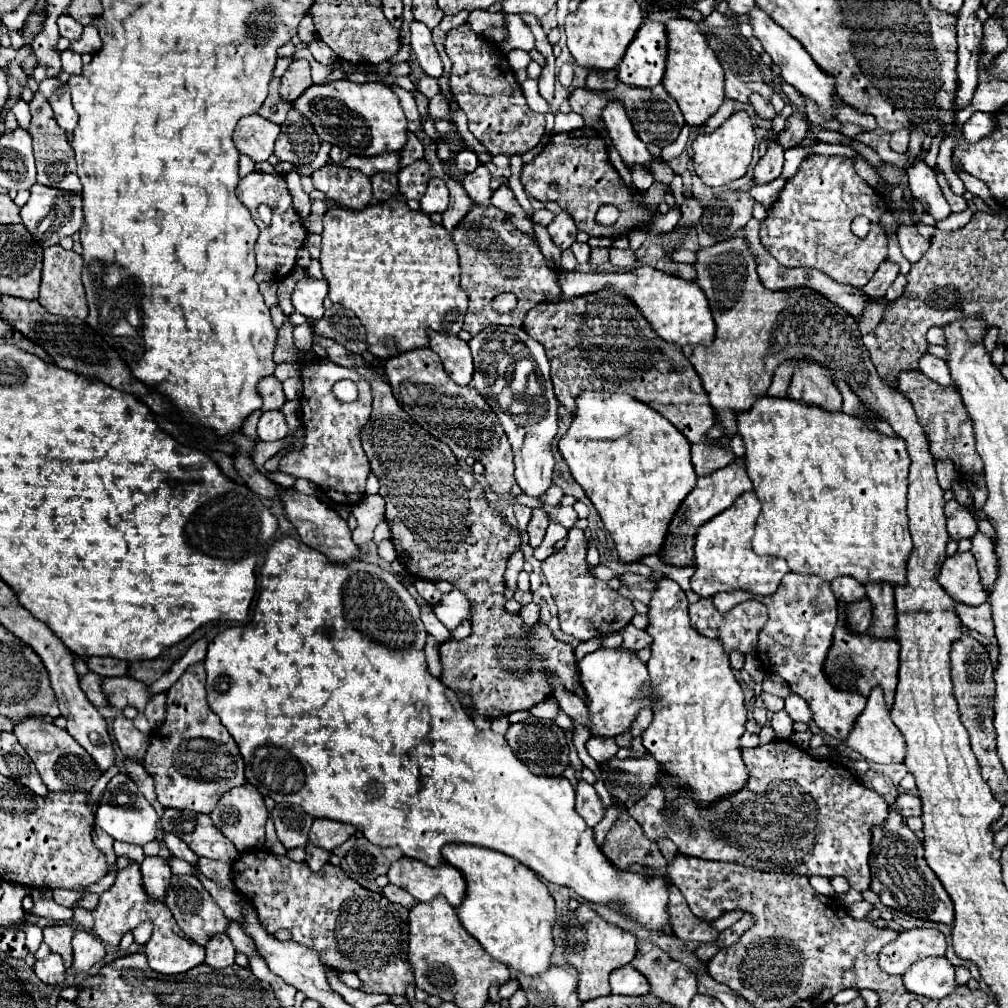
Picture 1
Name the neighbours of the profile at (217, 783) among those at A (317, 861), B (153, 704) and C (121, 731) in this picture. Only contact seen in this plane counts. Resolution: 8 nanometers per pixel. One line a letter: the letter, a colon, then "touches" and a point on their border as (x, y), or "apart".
A: apart
B: touches (165, 712)
C: touches (147, 746)

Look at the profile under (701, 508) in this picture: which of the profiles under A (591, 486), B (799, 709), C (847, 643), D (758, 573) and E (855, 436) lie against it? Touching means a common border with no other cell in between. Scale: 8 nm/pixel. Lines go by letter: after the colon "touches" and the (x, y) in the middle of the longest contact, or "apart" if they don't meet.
A: touches (675, 513)
B: apart
C: apart
D: touches (710, 519)
E: touches (747, 474)

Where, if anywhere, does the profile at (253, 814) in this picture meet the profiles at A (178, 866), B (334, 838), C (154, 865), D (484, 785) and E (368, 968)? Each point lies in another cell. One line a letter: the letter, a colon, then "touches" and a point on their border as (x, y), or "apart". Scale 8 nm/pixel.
A: apart
B: apart
C: apart
D: touches (255, 787)
E: touches (252, 850)

